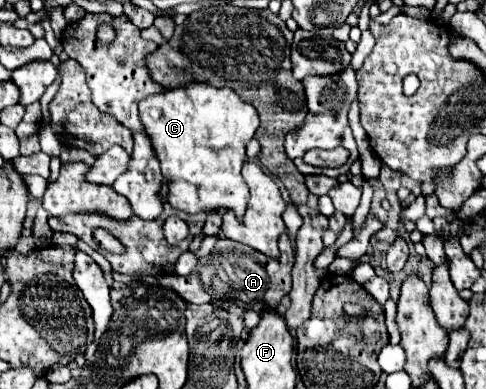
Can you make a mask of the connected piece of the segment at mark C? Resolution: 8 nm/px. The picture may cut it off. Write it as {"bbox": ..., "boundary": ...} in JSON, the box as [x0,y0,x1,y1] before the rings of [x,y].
{"bbox":[139,81,259,221],"boundary":[[[193,81],[143,99],[139,115],[161,161],[161,171],[169,181],[167,201],[171,207],[185,213],[233,209],[242,221],[249,189],[241,177],[241,165],[245,163],[245,145],[259,127],[253,105],[243,101],[233,89],[217,89]]]}

